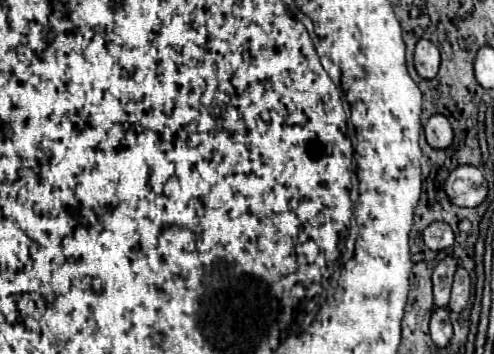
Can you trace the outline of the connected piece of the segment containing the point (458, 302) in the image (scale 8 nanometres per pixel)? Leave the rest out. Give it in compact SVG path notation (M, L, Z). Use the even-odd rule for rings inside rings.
M458 266L456 274L454 274L454 284L452 284L448 308L452 312L462 312L466 308L468 300L470 300L470 276L462 266Z

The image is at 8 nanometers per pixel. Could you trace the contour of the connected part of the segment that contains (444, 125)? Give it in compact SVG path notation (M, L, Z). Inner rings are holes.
M434 114L428 120L428 124L424 126L424 132L426 132L426 140L432 148L448 148L454 138L454 132L452 132L448 118L442 114Z

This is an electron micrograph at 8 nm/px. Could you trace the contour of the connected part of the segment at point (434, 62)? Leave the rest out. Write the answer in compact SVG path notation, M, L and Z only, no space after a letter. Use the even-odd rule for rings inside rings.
M418 40L414 50L414 66L422 78L434 78L440 66L440 50L430 40Z

